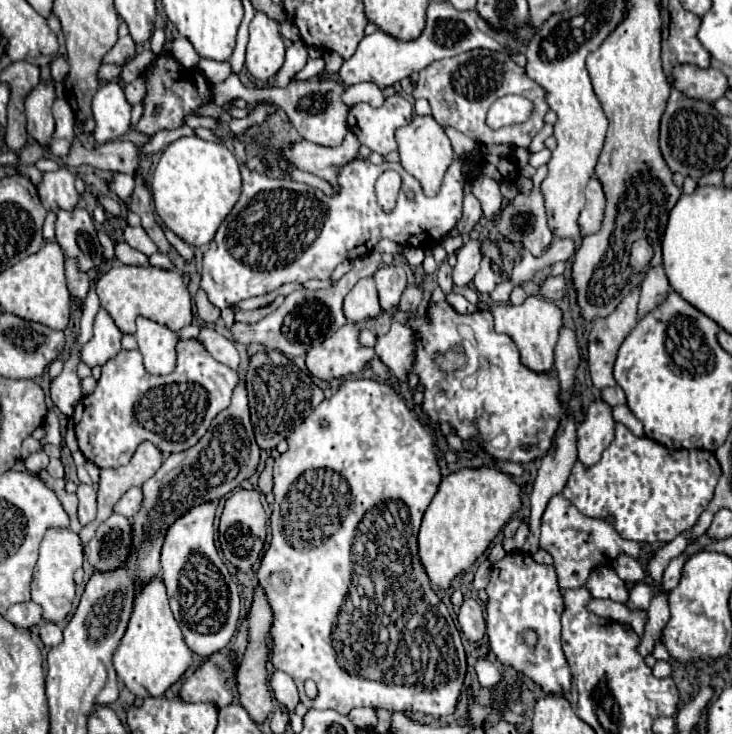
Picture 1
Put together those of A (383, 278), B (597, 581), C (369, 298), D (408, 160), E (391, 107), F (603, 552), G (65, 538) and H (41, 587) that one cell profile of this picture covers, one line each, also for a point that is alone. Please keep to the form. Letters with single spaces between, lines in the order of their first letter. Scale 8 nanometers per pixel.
A
B
C
D
E
F
G H

